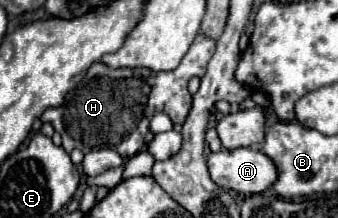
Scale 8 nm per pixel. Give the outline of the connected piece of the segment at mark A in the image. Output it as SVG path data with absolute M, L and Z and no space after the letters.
M253 148L211 152L207 162L213 182L239 194L261 194L269 190L279 176L275 162Z

